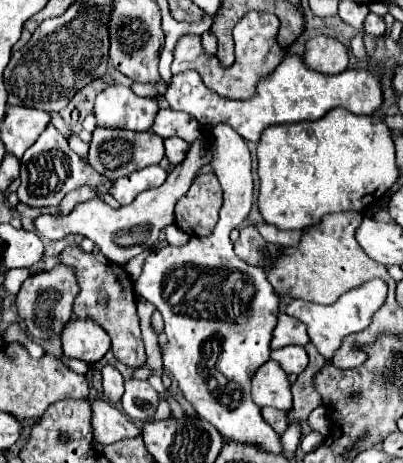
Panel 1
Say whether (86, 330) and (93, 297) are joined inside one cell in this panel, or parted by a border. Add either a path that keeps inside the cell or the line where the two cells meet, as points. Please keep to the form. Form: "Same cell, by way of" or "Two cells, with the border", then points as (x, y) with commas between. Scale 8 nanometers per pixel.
Two cells, with the border (74, 316), (84, 320), (92, 319), (95, 323), (101, 325), (109, 334), (112, 343), (111, 350)

